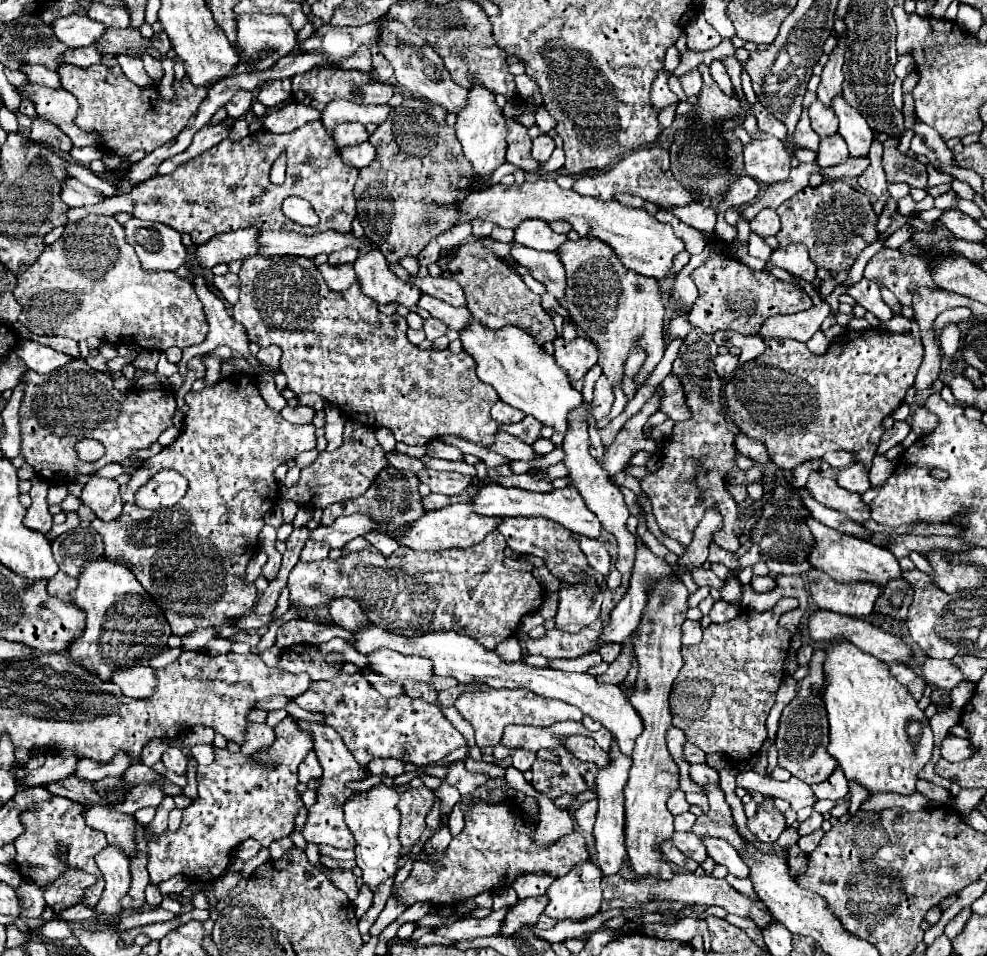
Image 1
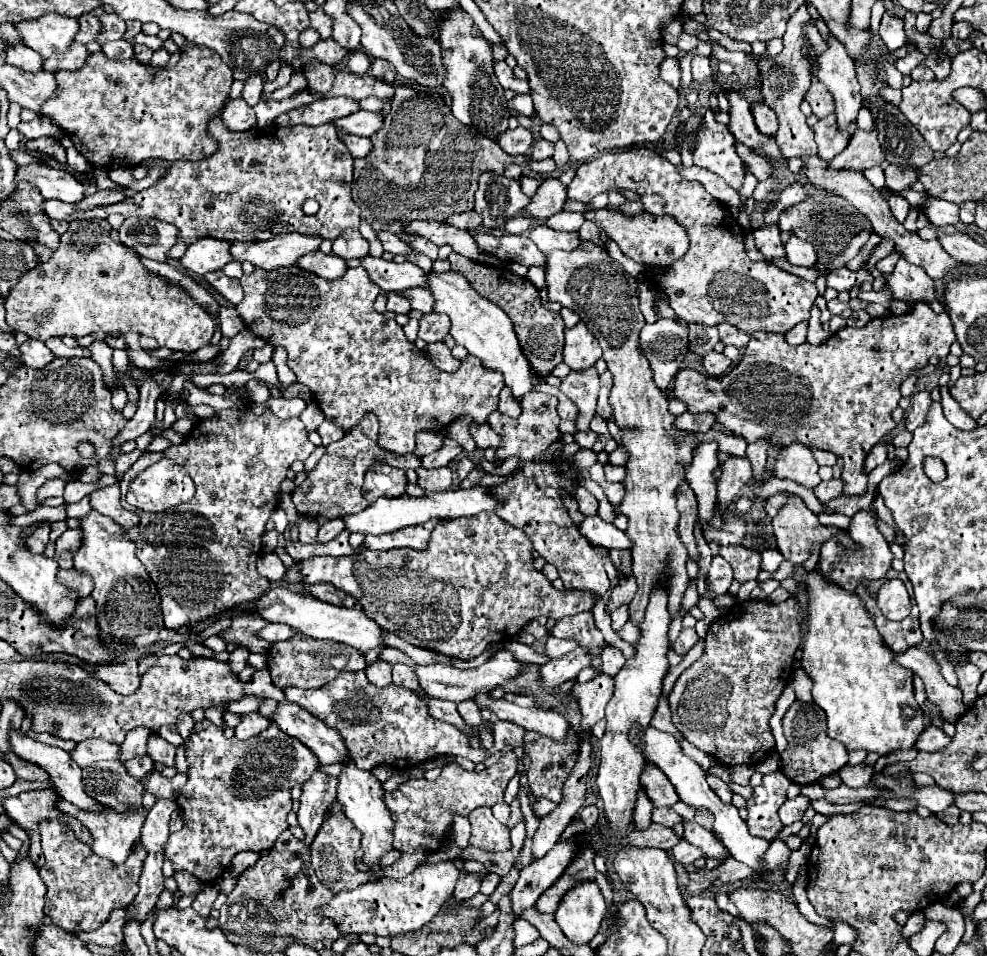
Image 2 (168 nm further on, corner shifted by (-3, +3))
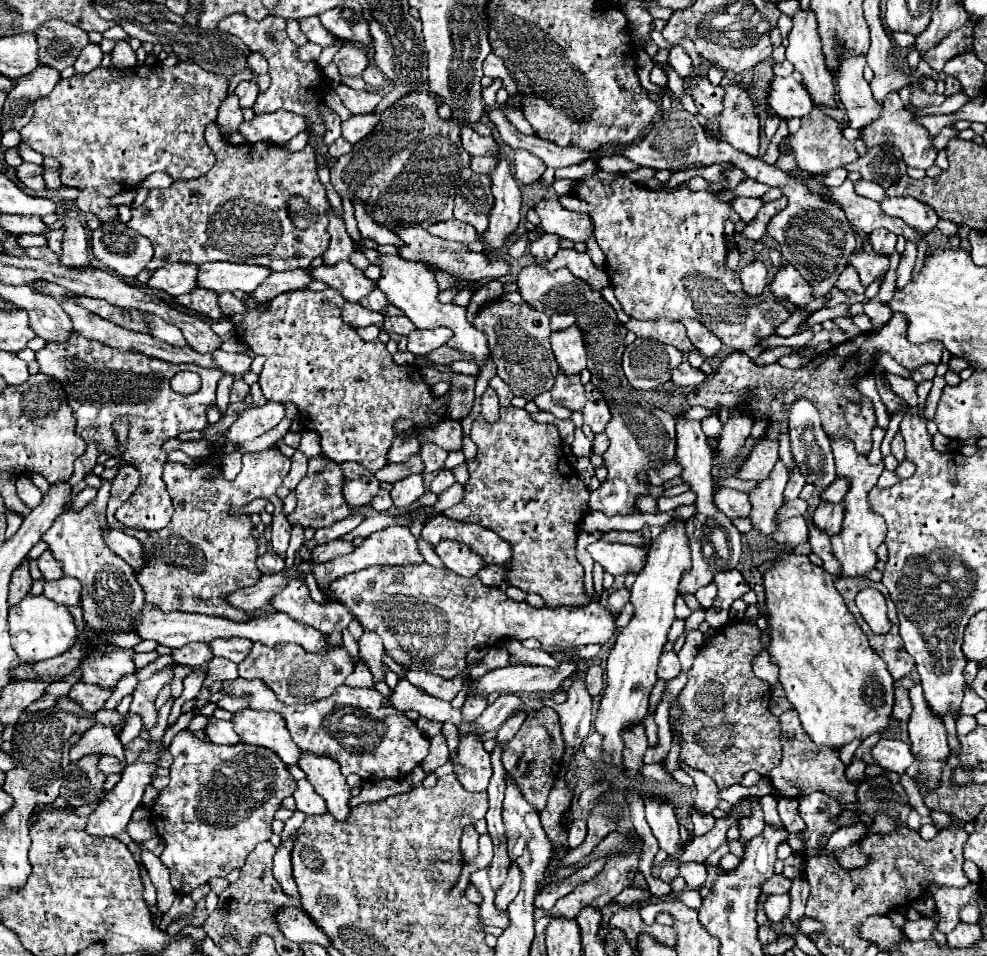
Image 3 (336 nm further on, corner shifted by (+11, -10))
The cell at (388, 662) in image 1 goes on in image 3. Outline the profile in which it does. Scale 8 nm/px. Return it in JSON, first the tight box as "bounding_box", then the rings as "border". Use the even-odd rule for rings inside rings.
{"bounding_box":[470,662,576,694],"border":[[[560,662],[556,668],[548,666],[522,666],[512,664],[488,672],[478,682],[470,684],[470,692],[482,694],[532,694],[532,692],[558,692],[562,682],[576,672],[574,662]]]}

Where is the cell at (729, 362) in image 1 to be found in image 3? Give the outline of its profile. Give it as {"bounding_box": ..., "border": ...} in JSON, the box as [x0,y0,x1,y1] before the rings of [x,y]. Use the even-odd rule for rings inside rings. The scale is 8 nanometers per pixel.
{"bounding_box":[672,362,706,388],"border":[[[682,362],[672,370],[672,382],[678,386],[690,386],[696,388],[706,380],[706,374],[700,368],[692,368],[688,362]]]}

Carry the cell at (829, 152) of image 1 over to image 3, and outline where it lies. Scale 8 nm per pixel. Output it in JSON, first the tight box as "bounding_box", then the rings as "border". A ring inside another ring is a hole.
{"bounding_box":[790,108,858,174],"border":[[[814,108],[812,114],[806,114],[806,118],[802,118],[800,122],[802,122],[800,130],[790,136],[790,148],[800,170],[806,170],[810,174],[820,174],[820,172],[828,172],[834,168],[842,168],[858,158],[854,144],[842,136],[838,122],[826,116],[822,110]]]}

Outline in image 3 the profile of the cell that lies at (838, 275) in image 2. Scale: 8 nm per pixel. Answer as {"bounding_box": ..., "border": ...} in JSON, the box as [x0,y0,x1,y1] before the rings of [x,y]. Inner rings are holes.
{"bounding_box":[770,264,812,306],"border":[[[784,264],[776,272],[774,280],[770,282],[770,292],[780,300],[792,302],[794,306],[802,306],[802,304],[812,300],[808,282],[804,282],[800,272],[794,266],[788,266],[788,264]]]}

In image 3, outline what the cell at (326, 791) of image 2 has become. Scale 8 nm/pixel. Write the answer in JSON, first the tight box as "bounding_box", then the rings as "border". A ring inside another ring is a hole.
{"bounding_box":[274,836,298,896],"border":[[[294,836],[286,842],[282,842],[274,856],[274,878],[288,896],[298,896],[296,882],[292,878],[292,864],[290,864],[290,850],[294,846]]]}

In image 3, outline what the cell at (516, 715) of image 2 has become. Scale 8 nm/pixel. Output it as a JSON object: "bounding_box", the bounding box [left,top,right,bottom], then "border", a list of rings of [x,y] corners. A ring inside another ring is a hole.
{"bounding_box":[388,680,462,726],"border":[[[400,680],[398,686],[392,690],[390,698],[388,698],[388,706],[400,710],[400,712],[408,712],[408,710],[416,710],[418,714],[430,718],[430,720],[438,720],[438,722],[446,722],[452,720],[456,726],[462,724],[462,714],[460,708],[454,710],[450,702],[438,700],[430,694],[426,694],[422,688],[412,686],[408,680]]]}

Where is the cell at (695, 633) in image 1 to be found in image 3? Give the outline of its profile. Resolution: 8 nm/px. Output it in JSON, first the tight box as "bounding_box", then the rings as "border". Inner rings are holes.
{"bounding_box":[658,652,680,680],"border":[[[664,652],[660,656],[660,666],[658,666],[658,678],[660,680],[672,680],[680,674],[680,662],[676,652]]]}

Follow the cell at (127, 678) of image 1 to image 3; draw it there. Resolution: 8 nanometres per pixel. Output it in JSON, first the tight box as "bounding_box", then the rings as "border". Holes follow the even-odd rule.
{"bounding_box":[68,682,112,712],"border":[[[76,682],[68,694],[68,698],[72,698],[72,702],[80,704],[82,710],[86,710],[86,712],[100,710],[110,696],[112,696],[112,690],[100,688],[96,684],[86,684],[86,682]]]}

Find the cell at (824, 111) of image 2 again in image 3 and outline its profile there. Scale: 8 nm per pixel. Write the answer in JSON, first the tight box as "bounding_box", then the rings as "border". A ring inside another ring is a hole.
{"bounding_box":[768,76,814,118],"border":[[[772,76],[768,88],[768,104],[780,118],[802,118],[814,108],[806,88],[792,76]]]}

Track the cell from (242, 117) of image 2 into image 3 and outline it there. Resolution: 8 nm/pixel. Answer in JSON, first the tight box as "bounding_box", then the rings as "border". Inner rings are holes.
{"bounding_box":[216,92,242,134],"border":[[[232,92],[232,94],[228,94],[226,100],[220,104],[216,124],[220,126],[222,132],[232,134],[232,132],[238,132],[240,122],[242,122],[242,108],[238,106],[238,98],[236,98],[236,94]]]}

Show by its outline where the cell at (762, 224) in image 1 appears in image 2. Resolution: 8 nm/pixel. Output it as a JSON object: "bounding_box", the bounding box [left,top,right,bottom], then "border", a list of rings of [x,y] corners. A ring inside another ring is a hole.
{"bounding_box":[754,225,784,259],"border":[[[764,225],[754,229],[754,239],[756,239],[756,247],[766,255],[766,259],[774,259],[774,257],[782,257],[784,255],[784,245],[780,241],[780,229],[778,225]]]}

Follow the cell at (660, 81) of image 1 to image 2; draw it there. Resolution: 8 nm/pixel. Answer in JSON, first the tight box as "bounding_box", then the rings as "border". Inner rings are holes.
{"bounding_box":[660,57,680,89],"border":[[[666,57],[662,63],[660,63],[660,77],[674,89],[680,87],[680,65],[678,65],[678,59],[672,59],[672,57]]]}

